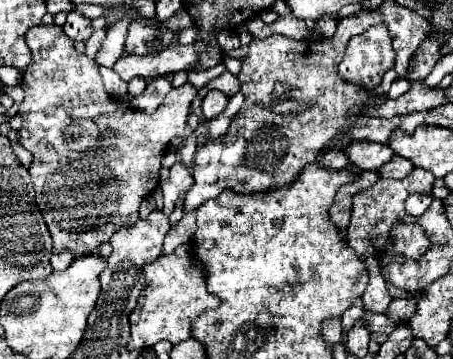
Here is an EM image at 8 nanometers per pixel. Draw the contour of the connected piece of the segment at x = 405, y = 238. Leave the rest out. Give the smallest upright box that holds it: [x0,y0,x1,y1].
[391,223,429,259]

